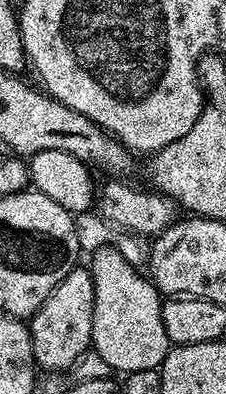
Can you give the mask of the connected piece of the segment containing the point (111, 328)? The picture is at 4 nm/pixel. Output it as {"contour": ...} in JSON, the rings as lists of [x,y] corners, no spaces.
{"contour":[[[102,246],[100,250],[90,255],[89,269],[93,276],[93,288],[95,289],[95,307],[93,308],[93,332],[91,344],[94,353],[99,354],[105,360],[112,371],[123,370],[124,375],[142,370],[154,370],[162,367],[169,349],[165,324],[163,323],[163,302],[155,283],[150,277],[143,278],[138,269],[129,264],[121,252],[117,252],[114,246]]]}

